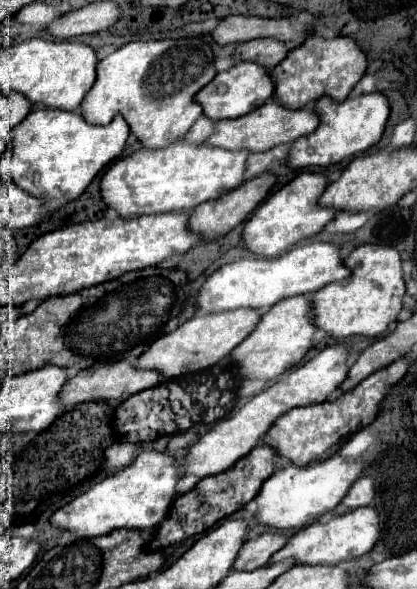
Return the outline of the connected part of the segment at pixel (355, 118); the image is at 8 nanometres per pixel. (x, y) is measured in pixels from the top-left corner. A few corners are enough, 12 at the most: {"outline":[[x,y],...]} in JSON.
{"outline":[[381,92],[319,98],[315,132],[297,138],[289,166],[329,166],[383,136]]}

